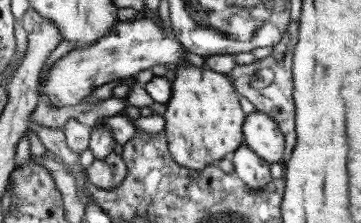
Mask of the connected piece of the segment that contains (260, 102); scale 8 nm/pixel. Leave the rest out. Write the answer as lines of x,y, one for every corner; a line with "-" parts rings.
291,20
290,27
284,33
283,39
272,47
272,53
267,58
256,59
246,65
237,65
231,74
237,92
253,103
258,112
264,112
278,121
285,133
285,162
291,159
294,147
297,146
297,105
294,100
293,58
296,52
299,22

